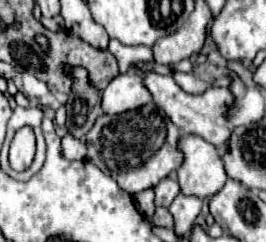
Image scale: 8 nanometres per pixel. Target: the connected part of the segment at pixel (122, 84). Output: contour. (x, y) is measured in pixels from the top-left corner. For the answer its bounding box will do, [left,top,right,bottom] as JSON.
[101,73,151,115]

